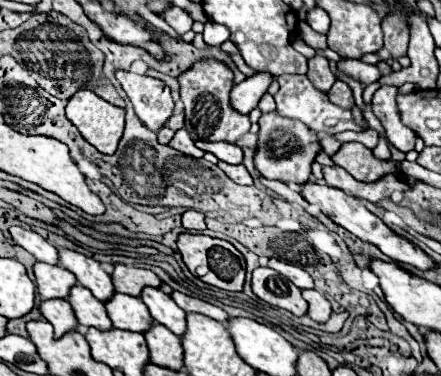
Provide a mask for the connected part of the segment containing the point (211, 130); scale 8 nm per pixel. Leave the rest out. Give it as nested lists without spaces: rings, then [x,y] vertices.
[[[208,60],[194,64],[192,70],[180,74],[180,98],[184,102],[186,110],[186,130],[194,140],[208,140],[208,142],[236,142],[242,134],[250,130],[248,116],[238,114],[230,106],[230,90],[234,86],[232,82],[232,70],[224,66],[222,62]]]

